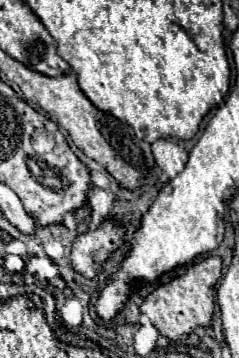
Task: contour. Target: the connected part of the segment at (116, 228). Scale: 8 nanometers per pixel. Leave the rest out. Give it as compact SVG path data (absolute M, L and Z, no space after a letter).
M104 220L94 232L78 236L70 252L72 268L84 278L94 278L110 252L122 244L122 236L124 226L116 220Z

